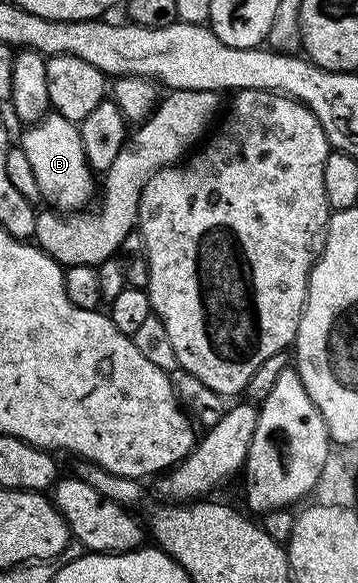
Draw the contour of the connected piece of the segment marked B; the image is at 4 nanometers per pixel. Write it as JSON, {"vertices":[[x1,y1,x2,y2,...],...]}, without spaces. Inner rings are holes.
{"vertices":[[50,112,41,122,27,125,23,130,26,131,20,145,24,156,28,156,28,164,32,164,32,176,36,176,37,197,42,197,47,207,58,212,78,212,89,207,96,194,96,178,86,162,79,127]]}

